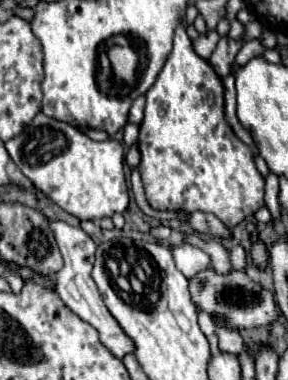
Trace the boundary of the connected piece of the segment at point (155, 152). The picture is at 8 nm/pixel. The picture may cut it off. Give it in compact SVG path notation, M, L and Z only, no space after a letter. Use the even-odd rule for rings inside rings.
M183 23L175 29L173 51L147 91L139 151L145 197L157 211L189 209L213 213L227 227L235 227L263 207L265 181L255 167L251 149L237 139L225 121L221 79L195 53Z

